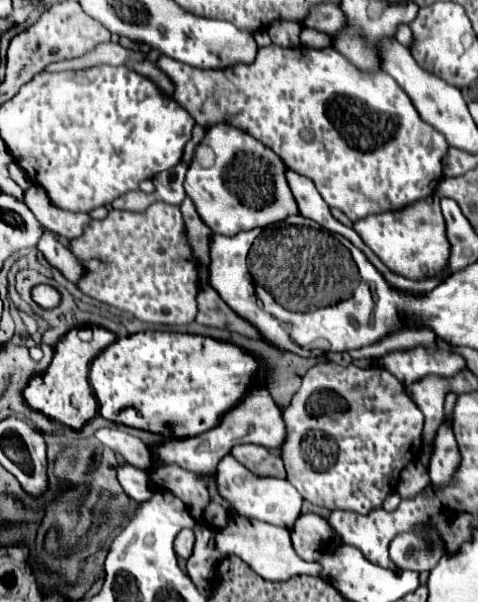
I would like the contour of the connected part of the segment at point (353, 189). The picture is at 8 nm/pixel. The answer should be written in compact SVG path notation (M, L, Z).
M268 45L258 49L258 55L254 59L254 63L250 65L236 65L230 67L228 71L200 71L196 67L188 67L182 63L176 63L174 59L168 57L160 57L156 61L156 67L168 75L168 79L174 85L174 95L172 99L176 103L180 103L180 107L184 107L198 125L202 127L212 127L212 125L232 125L248 135L252 135L254 139L262 141L268 149L272 149L288 169L296 171L298 175L304 175L308 179L314 181L318 193L322 195L322 199L328 203L328 207L336 207L340 209L350 221L362 219L366 215L378 213L378 211L392 211L392 209L400 209L406 207L414 201L426 199L430 195L434 195L436 185L442 179L442 159L448 151L448 143L444 139L444 135L440 135L440 131L436 131L434 127L430 127L426 121L420 119L418 111L414 109L412 101L408 99L408 95L404 93L404 89L392 79L388 77L384 71L360 71L356 65L352 65L342 53L338 53L334 47L324 47L324 49L308 49L308 47L296 47L296 49L284 49L278 45Z

